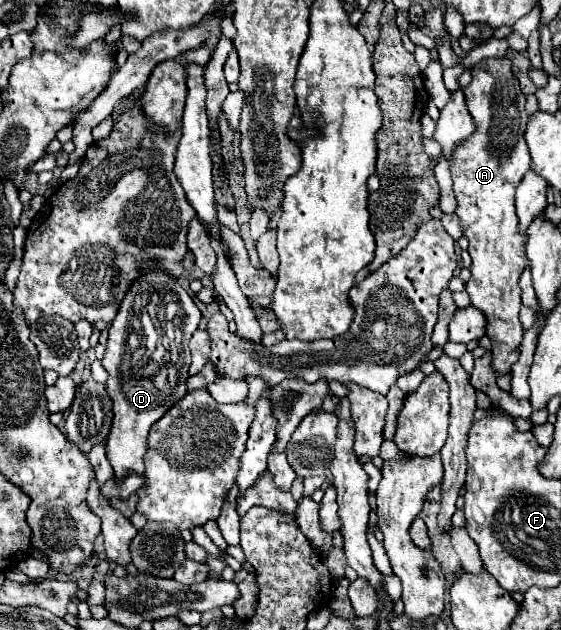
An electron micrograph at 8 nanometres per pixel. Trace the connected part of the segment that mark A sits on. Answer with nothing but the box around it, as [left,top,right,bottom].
[449,58,531,376]

